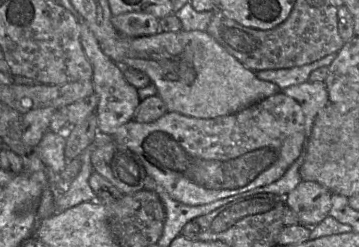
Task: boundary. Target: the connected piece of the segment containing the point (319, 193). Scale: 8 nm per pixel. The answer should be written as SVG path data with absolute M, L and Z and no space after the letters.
M301 180L284 198L298 216L301 225L314 227L329 216L332 193L313 181Z

